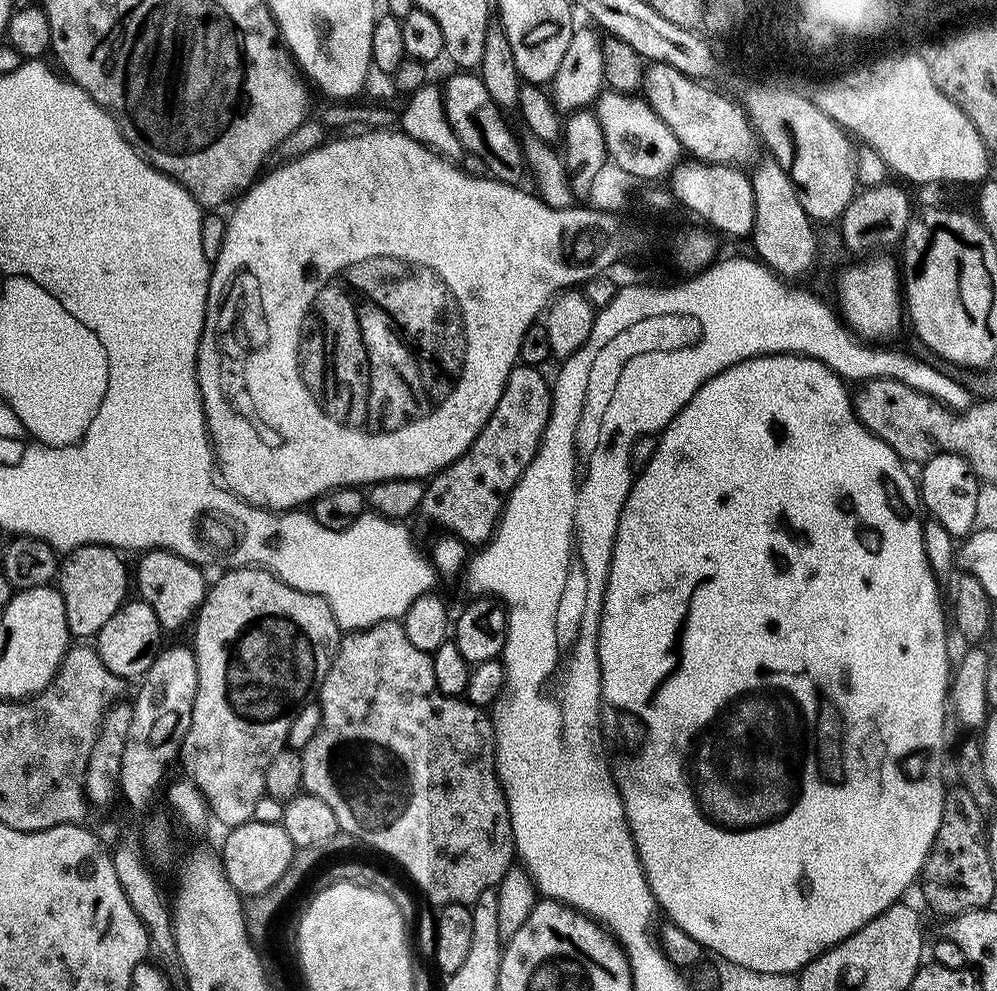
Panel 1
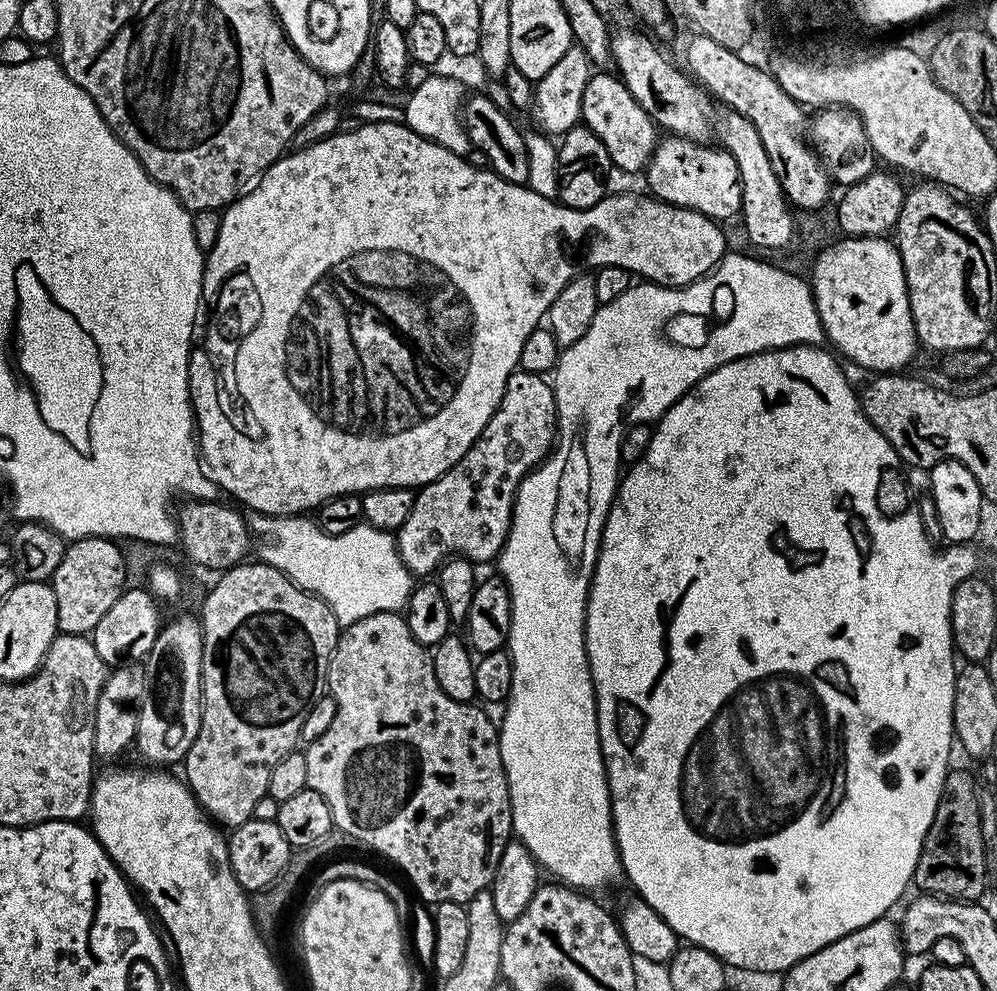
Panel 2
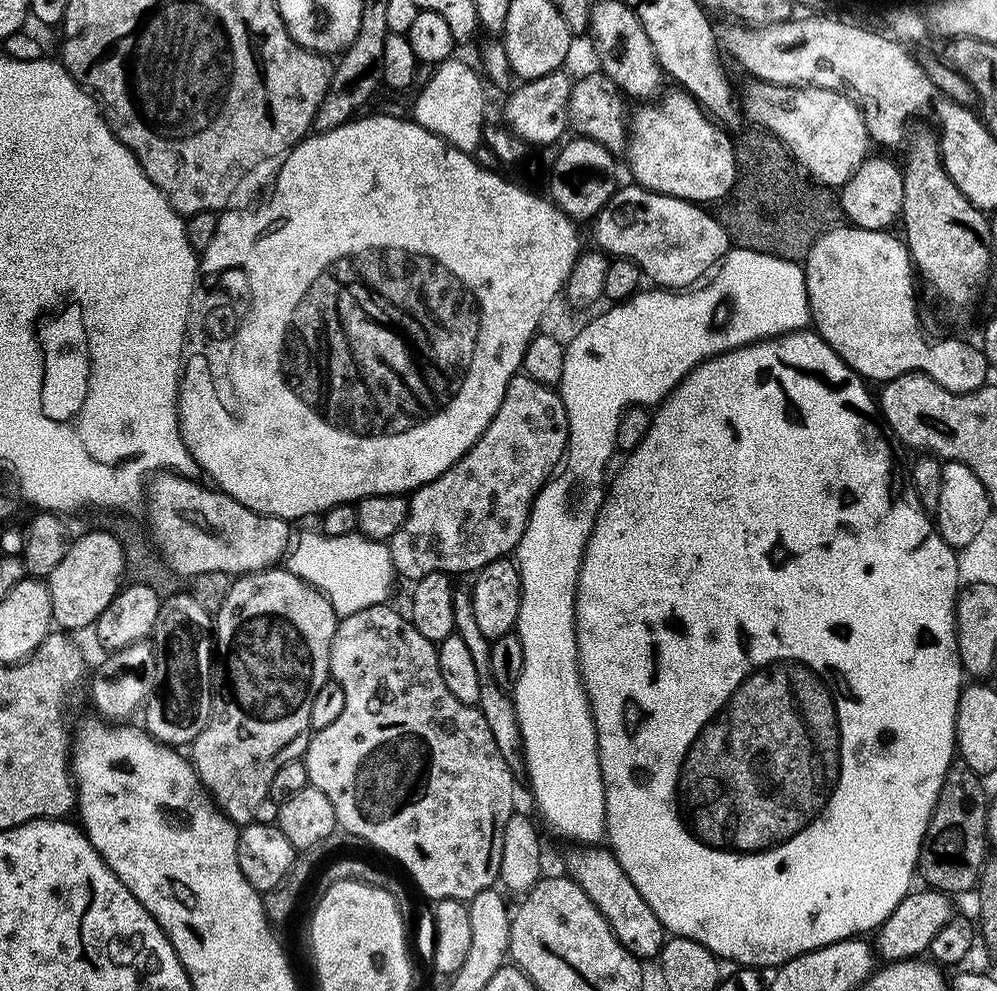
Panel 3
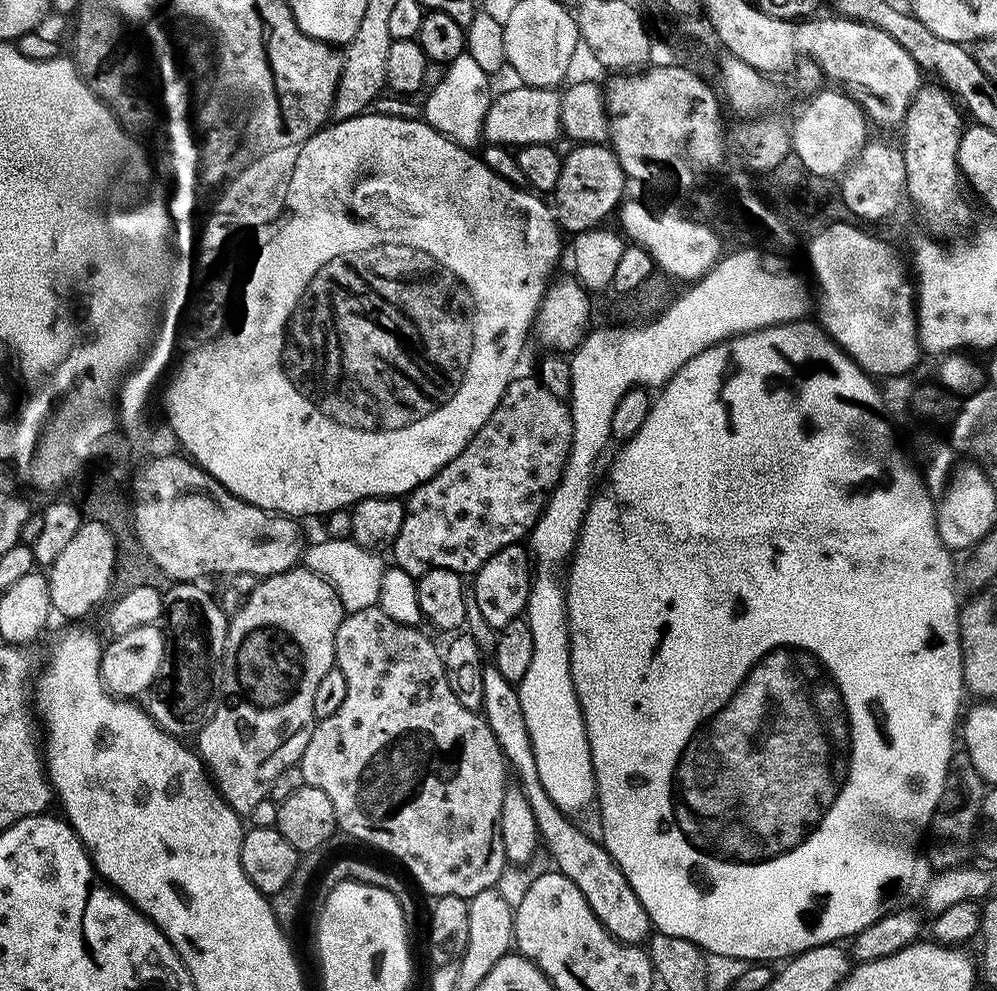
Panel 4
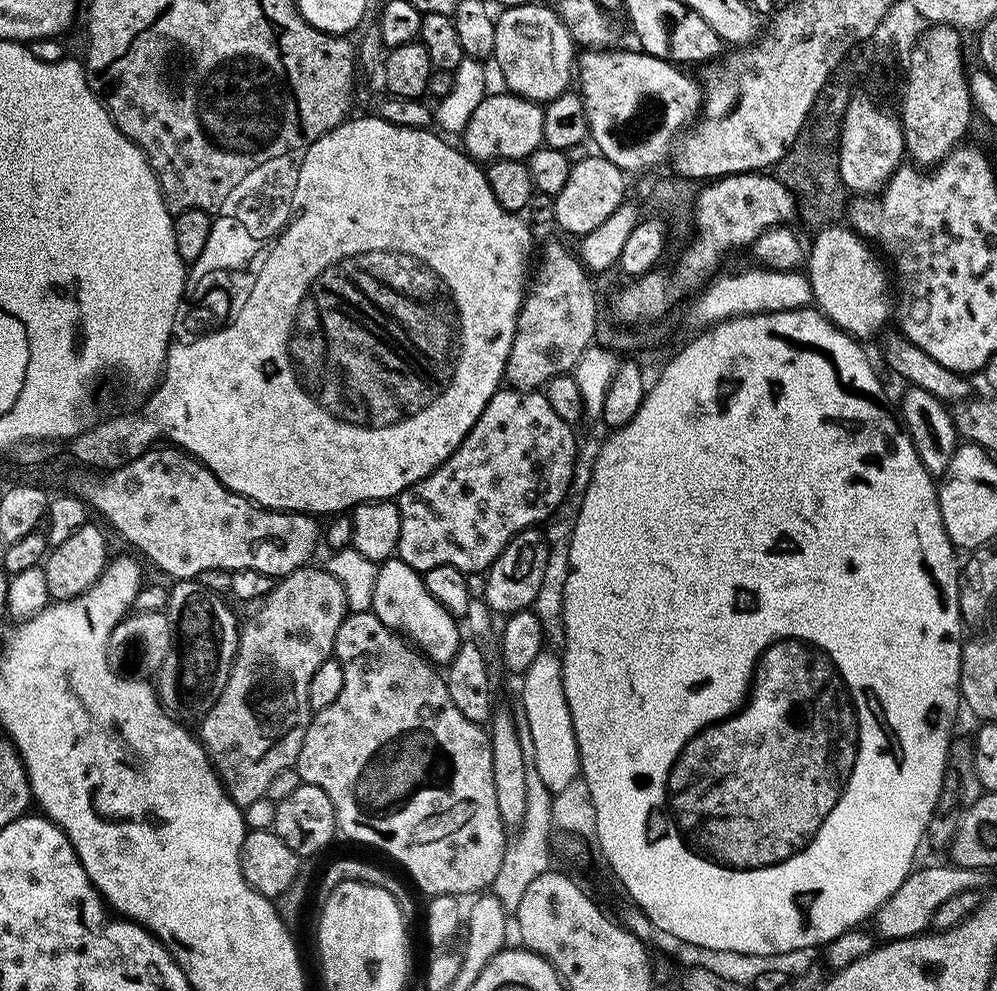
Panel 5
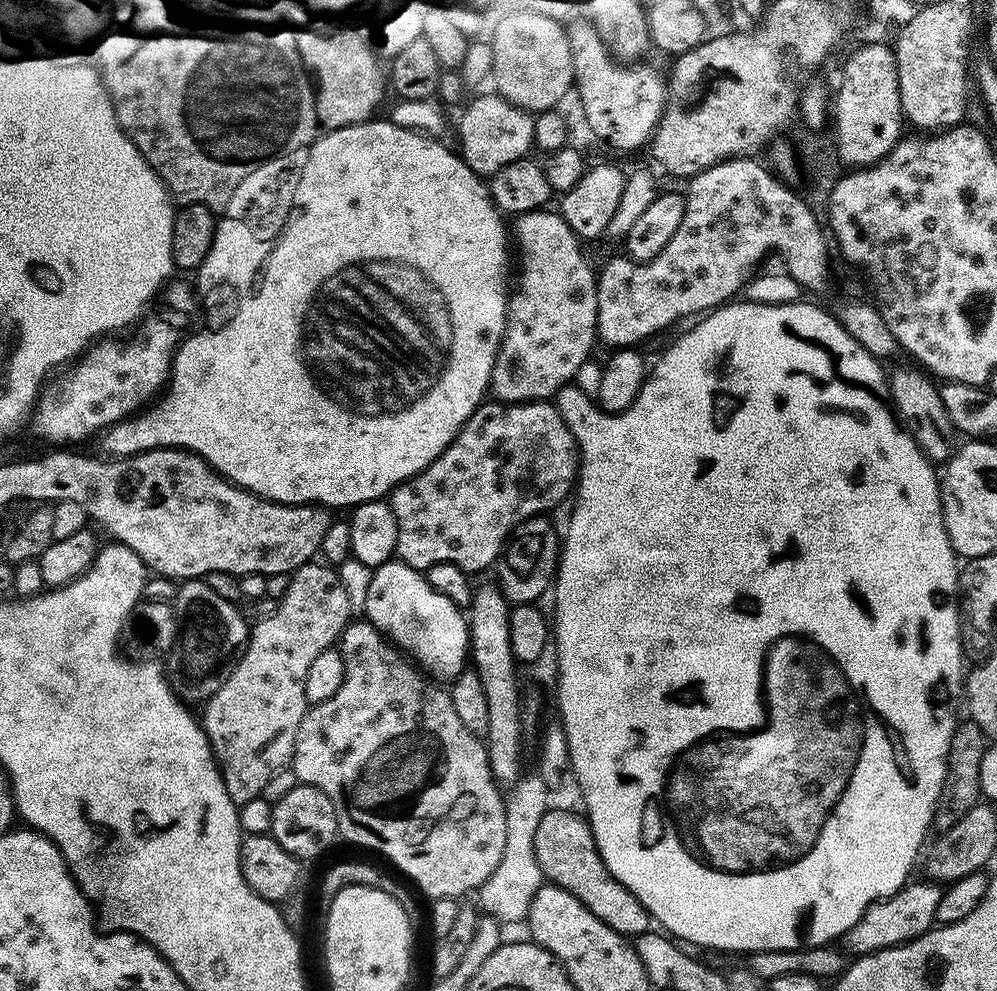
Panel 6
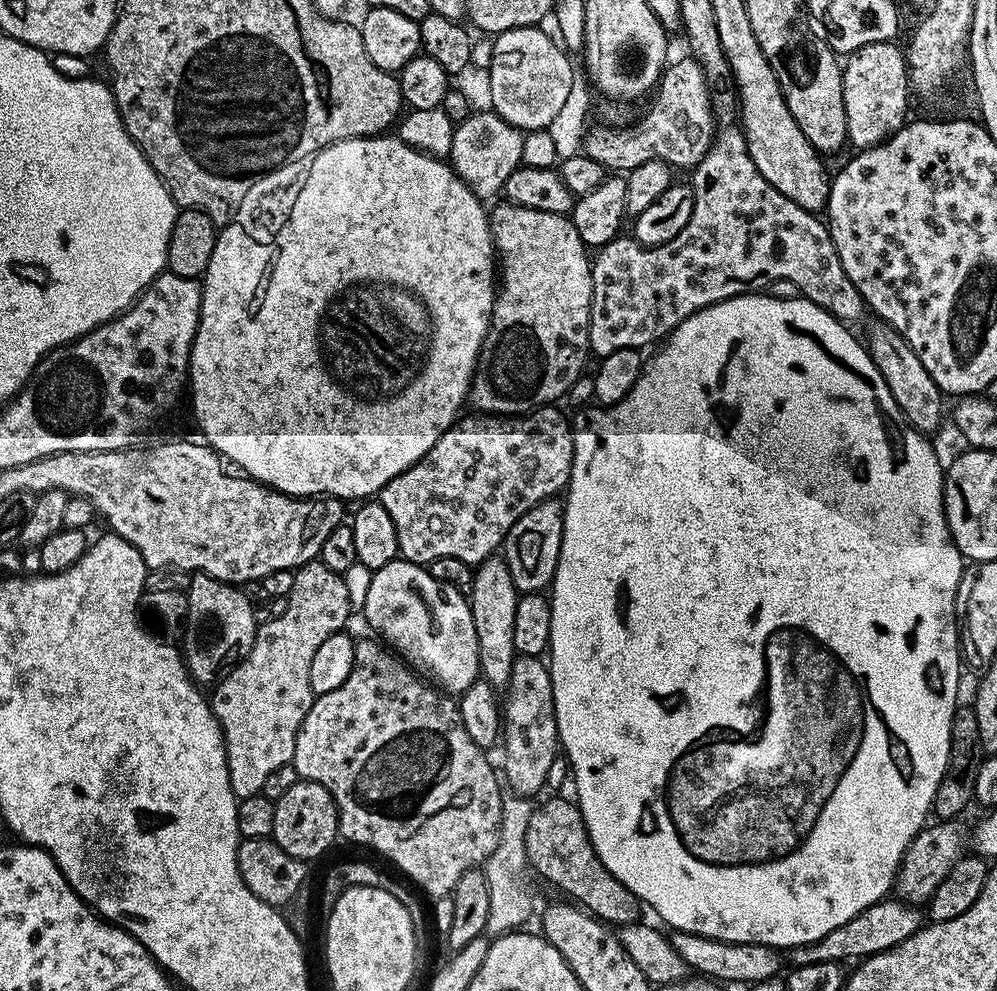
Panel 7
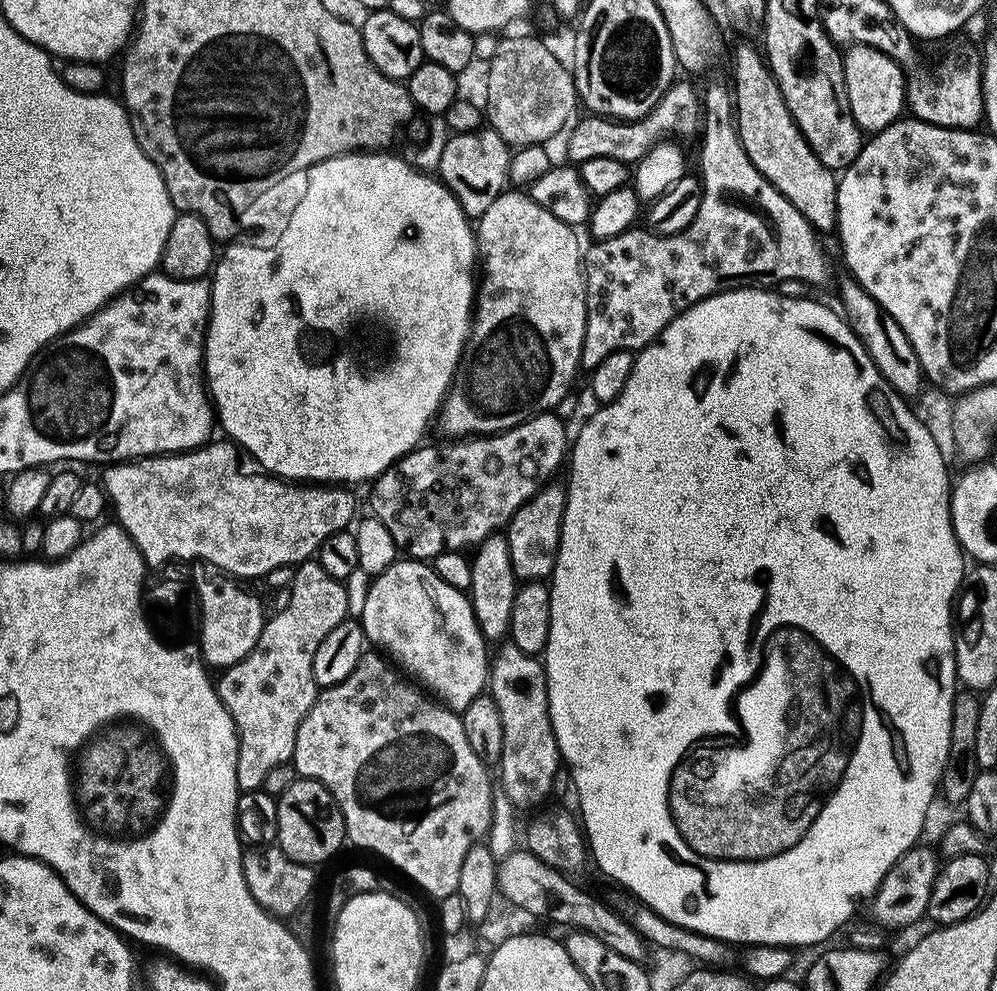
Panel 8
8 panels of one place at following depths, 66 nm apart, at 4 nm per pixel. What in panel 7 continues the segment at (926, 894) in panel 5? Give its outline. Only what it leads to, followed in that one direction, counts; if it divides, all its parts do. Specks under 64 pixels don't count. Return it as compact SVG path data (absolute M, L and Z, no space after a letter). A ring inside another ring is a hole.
M886 898L876 904L872 904L866 910L860 912L850 922L838 926L838 930L830 930L818 942L813 944L800 944L797 948L787 949L786 960L789 965L822 962L845 962L844 960L863 961L865 958L890 950L906 938L910 938L924 922L923 915L915 905L905 904L896 898Z

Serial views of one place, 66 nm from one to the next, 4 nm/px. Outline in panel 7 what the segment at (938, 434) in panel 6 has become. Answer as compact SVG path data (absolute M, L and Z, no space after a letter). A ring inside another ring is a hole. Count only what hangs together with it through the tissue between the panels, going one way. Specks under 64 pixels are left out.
M879 318L869 319L868 340L866 347L874 366L878 366L878 374L882 374L882 382L890 386L890 394L902 410L908 425L918 432L933 434L940 428L943 416L945 397L940 388L930 378L929 371L922 366L922 358L914 354L910 342L906 342L903 332L900 332L894 326L890 326L885 320Z

